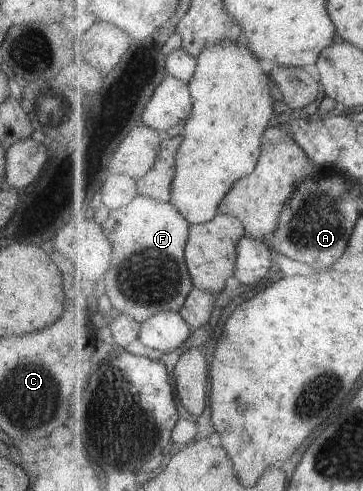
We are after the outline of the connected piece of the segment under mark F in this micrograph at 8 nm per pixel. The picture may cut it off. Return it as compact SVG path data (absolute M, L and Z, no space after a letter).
M141 194L127 207L107 213L107 221L101 224L113 241L113 269L108 269L101 283L107 285L109 299L140 324L161 312L179 312L195 287L186 260L192 223L173 202L158 202Z

